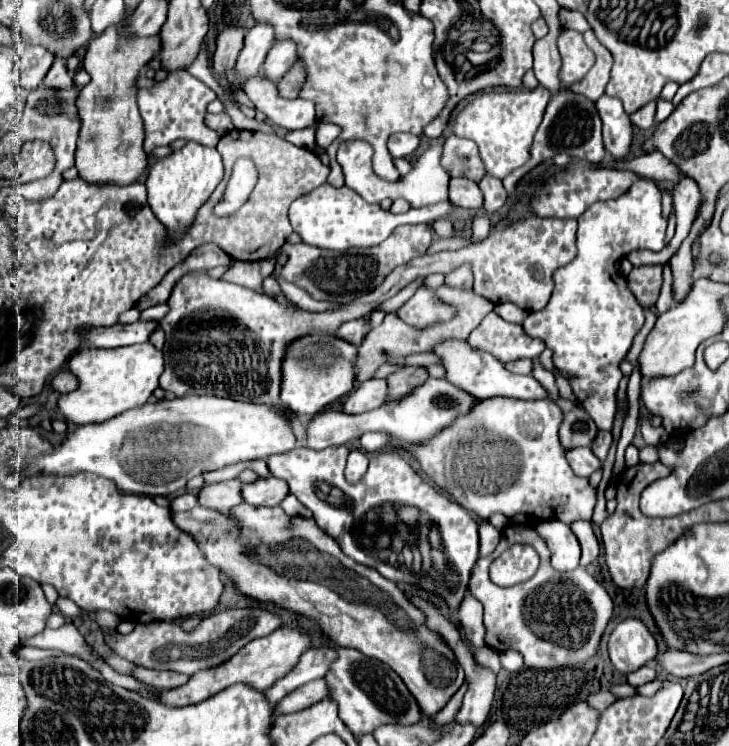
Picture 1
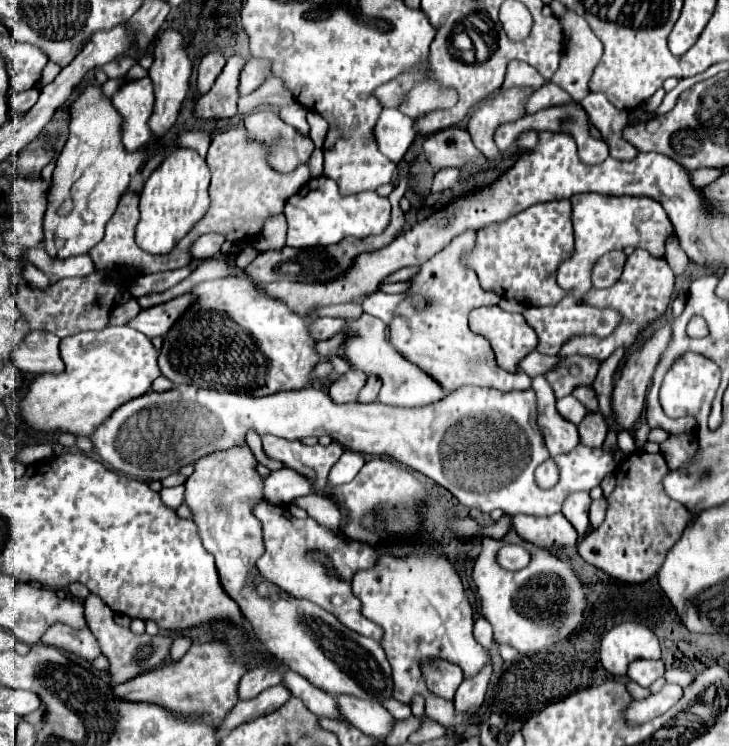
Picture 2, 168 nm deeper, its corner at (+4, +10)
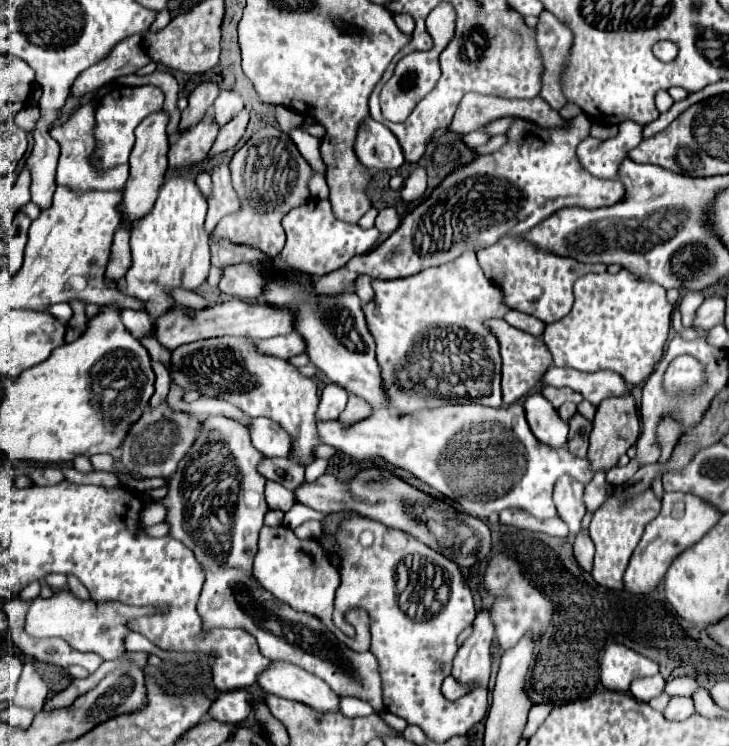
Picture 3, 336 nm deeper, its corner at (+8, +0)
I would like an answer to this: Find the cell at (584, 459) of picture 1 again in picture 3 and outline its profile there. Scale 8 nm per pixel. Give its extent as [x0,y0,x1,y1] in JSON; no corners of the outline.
[523,393,569,447]

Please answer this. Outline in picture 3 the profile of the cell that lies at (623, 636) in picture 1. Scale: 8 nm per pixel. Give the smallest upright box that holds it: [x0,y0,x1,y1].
[601,645,659,693]

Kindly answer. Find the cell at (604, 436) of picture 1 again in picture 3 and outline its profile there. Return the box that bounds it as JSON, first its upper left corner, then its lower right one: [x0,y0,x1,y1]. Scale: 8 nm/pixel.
[567,413,591,457]

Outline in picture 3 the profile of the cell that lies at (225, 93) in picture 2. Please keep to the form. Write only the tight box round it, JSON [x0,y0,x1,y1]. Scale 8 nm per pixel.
[169,113,219,169]

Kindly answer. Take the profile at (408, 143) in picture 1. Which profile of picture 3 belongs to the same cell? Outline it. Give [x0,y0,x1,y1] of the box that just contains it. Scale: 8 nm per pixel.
[355,117,405,171]

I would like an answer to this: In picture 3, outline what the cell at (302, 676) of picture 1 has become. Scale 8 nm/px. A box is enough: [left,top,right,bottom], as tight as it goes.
[209,689,253,723]

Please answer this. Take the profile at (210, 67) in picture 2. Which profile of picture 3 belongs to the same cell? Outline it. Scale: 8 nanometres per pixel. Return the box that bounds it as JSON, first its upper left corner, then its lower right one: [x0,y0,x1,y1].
[177,83,219,133]

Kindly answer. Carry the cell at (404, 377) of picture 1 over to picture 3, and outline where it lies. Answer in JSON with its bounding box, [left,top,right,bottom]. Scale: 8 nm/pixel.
[339,395,371,427]

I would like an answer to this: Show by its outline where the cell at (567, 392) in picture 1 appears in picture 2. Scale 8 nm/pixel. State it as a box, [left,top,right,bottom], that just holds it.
[571,387,597,411]

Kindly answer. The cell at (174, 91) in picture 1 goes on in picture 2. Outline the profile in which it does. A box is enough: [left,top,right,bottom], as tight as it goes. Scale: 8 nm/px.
[111,77,155,151]

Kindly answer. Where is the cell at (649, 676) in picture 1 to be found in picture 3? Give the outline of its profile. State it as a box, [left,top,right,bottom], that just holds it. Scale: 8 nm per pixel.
[629,675,665,701]

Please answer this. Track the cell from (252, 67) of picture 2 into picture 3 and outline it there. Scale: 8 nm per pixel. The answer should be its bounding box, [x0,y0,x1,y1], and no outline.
[213,91,243,127]

